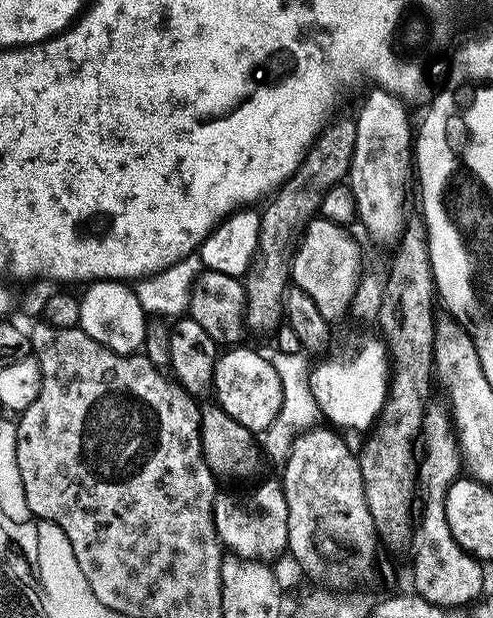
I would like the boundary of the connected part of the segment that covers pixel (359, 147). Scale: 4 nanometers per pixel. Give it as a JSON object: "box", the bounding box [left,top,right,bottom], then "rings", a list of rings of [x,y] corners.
{"box":[347,91,415,247],"rings":[[[373,91],[361,114],[355,118],[355,151],[347,178],[349,190],[355,195],[359,225],[369,232],[371,240],[390,247],[396,246],[405,234],[405,204],[409,201],[409,184],[412,186],[415,181],[415,129],[409,126],[409,113],[405,109],[408,108],[403,101],[384,91]]]}

